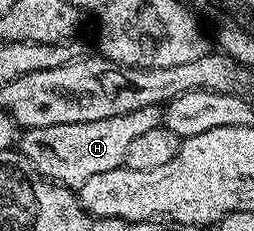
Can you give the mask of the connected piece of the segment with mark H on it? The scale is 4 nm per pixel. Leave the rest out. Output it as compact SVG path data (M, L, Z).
M159 107L136 108L136 112L128 112L124 116L108 116L108 120L56 124L39 130L26 130L20 138L20 149L44 178L60 186L77 188L84 184L84 180L100 172L112 172L112 168L123 165L128 144L132 144L132 140L138 139L143 132L163 125L163 122L164 114Z

